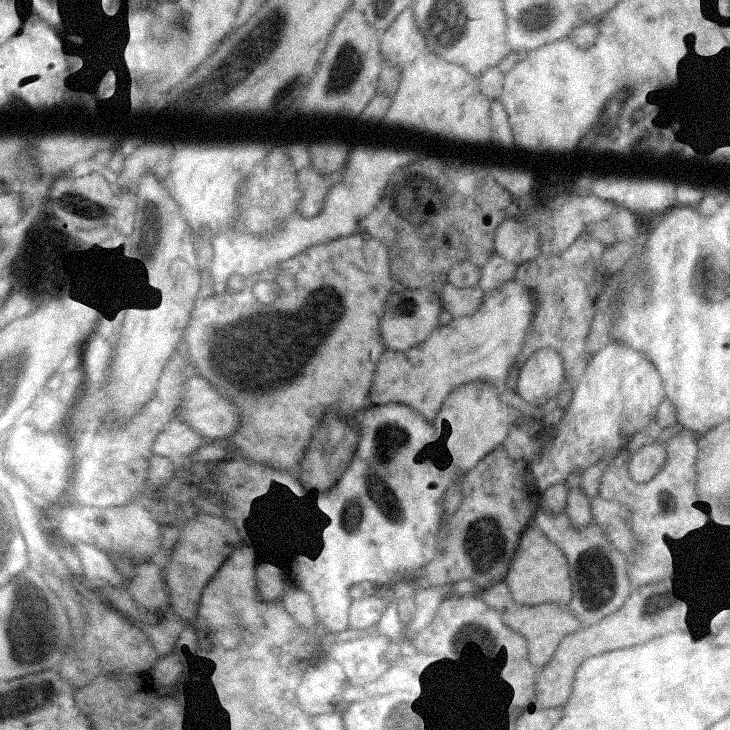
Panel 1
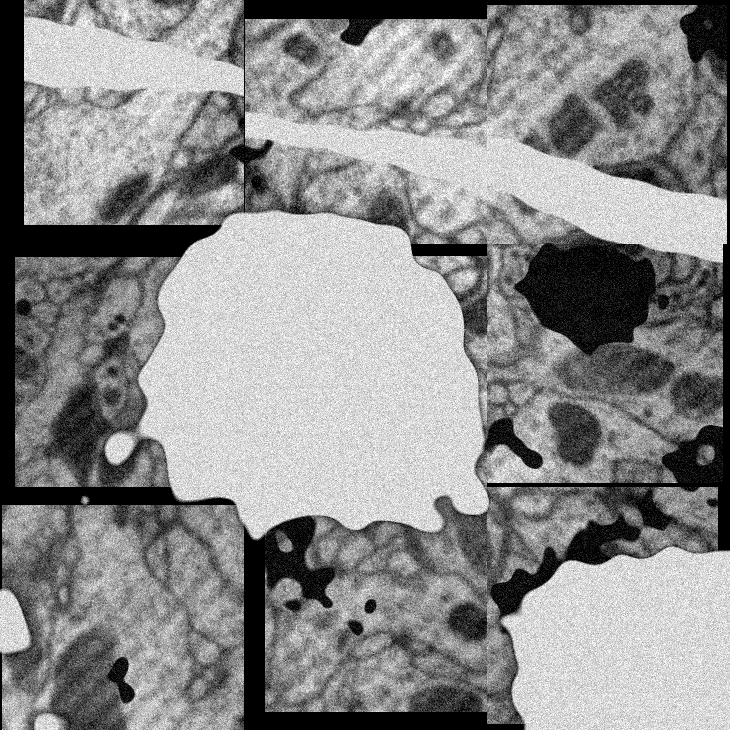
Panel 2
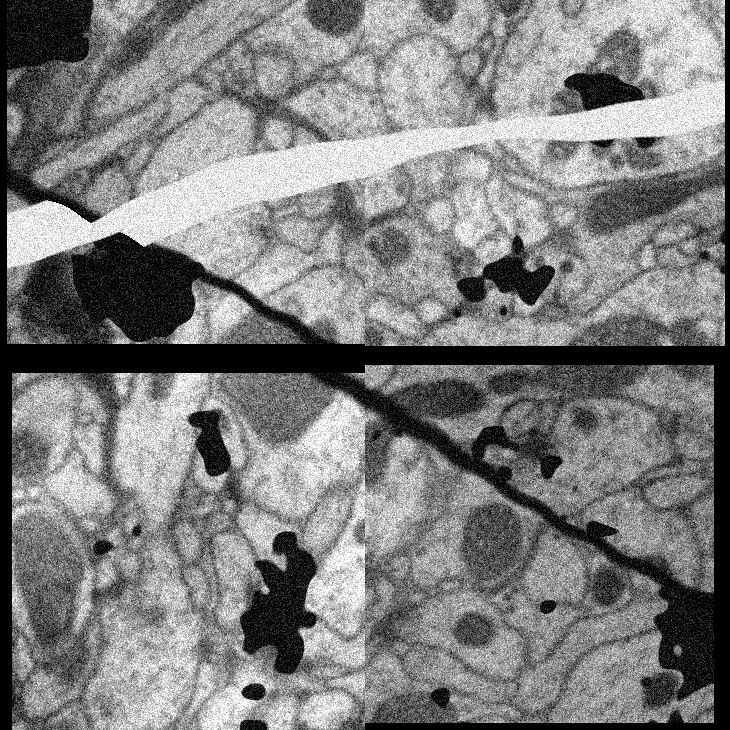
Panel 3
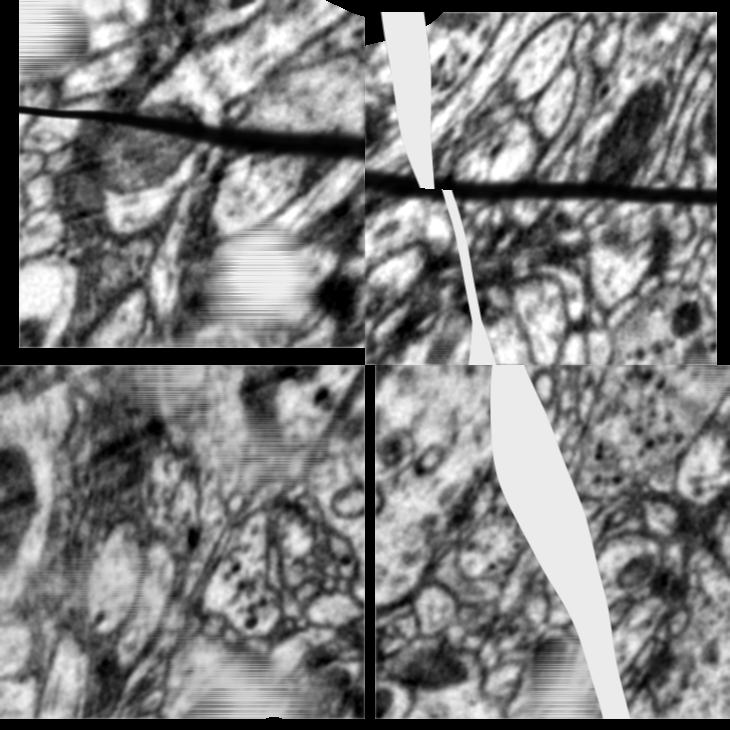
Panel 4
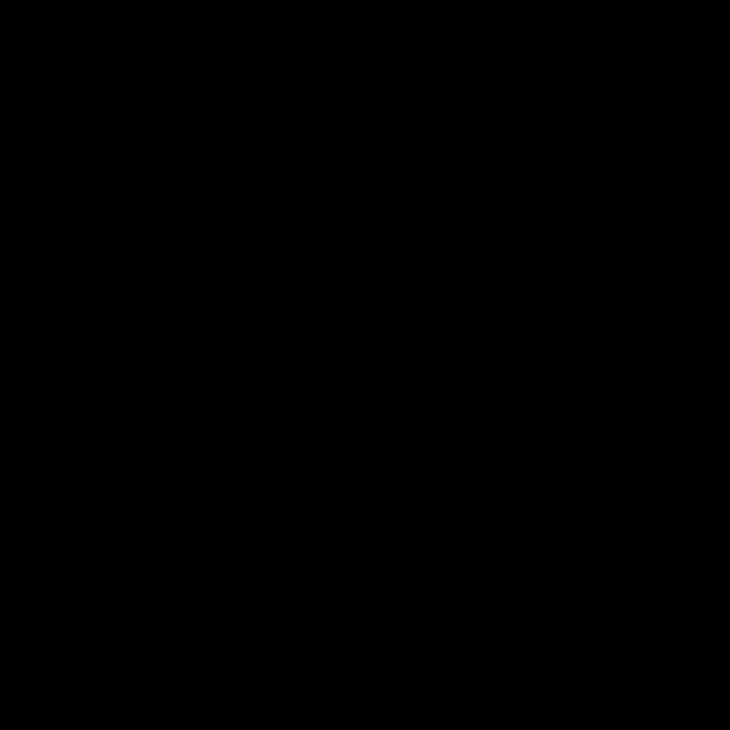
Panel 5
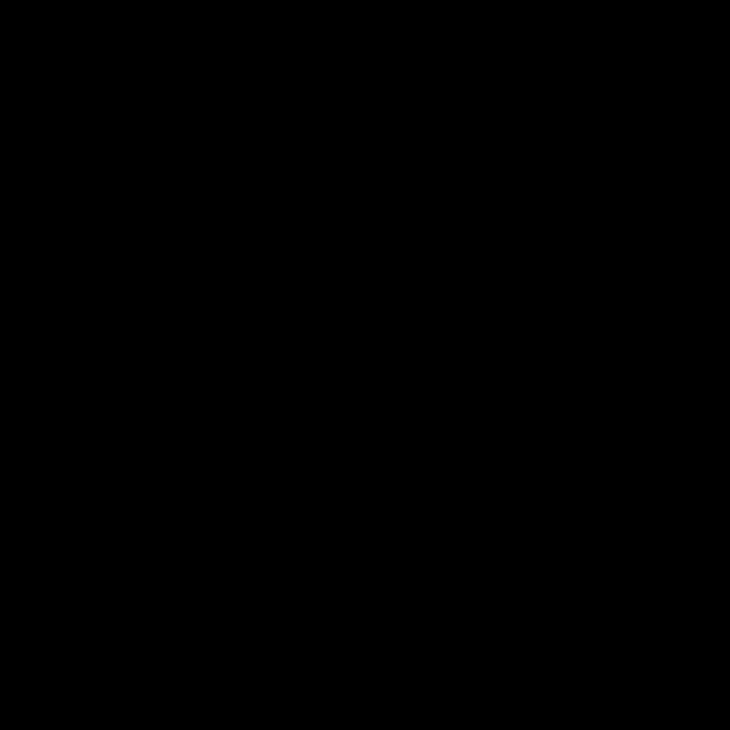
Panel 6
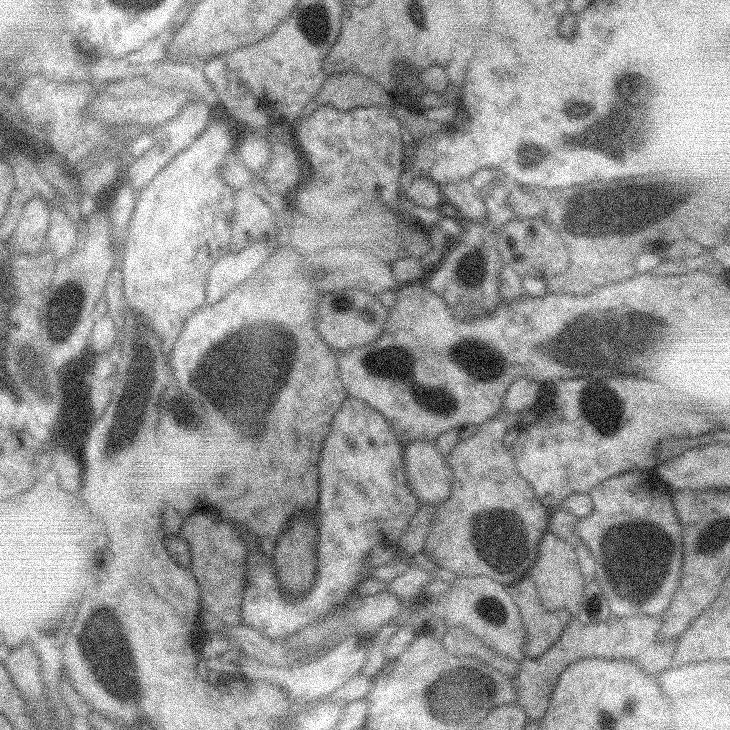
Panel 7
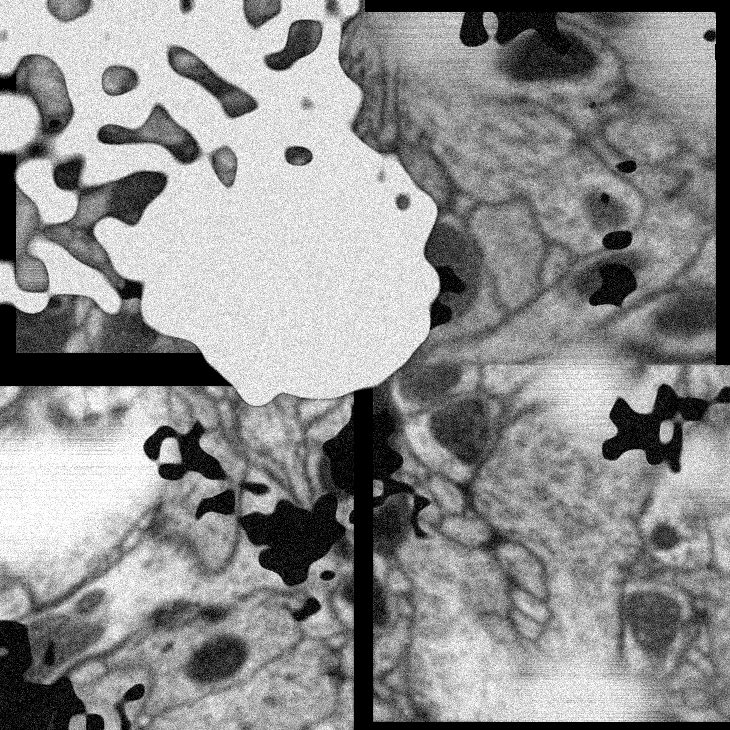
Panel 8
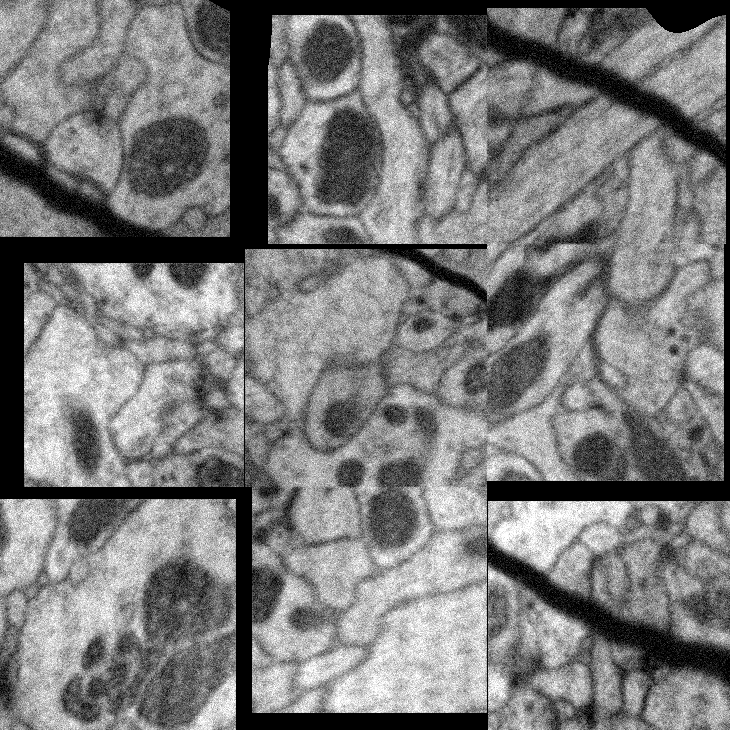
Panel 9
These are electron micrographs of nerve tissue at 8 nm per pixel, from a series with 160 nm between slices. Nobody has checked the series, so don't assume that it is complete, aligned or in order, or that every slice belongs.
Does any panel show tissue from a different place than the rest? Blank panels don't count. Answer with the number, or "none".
4

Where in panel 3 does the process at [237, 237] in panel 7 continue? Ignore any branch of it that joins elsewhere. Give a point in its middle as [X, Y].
[296, 230]

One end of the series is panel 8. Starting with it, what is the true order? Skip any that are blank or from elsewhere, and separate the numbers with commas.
8, 2, 7, 3, 1, 9

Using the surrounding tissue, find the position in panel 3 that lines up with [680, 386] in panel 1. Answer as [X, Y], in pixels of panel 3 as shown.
[681, 435]

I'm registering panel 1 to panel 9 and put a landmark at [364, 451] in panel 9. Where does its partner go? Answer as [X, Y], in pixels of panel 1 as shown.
[365, 476]

